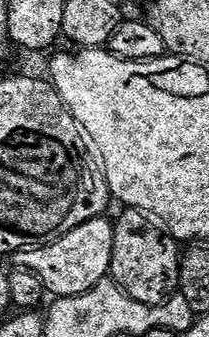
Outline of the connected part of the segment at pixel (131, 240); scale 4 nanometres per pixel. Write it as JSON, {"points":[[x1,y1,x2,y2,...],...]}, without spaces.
{"points":[[135,207,120,212,119,219,114,220,110,278,133,301,141,301,150,307,162,307,179,289,180,244,147,212]]}

